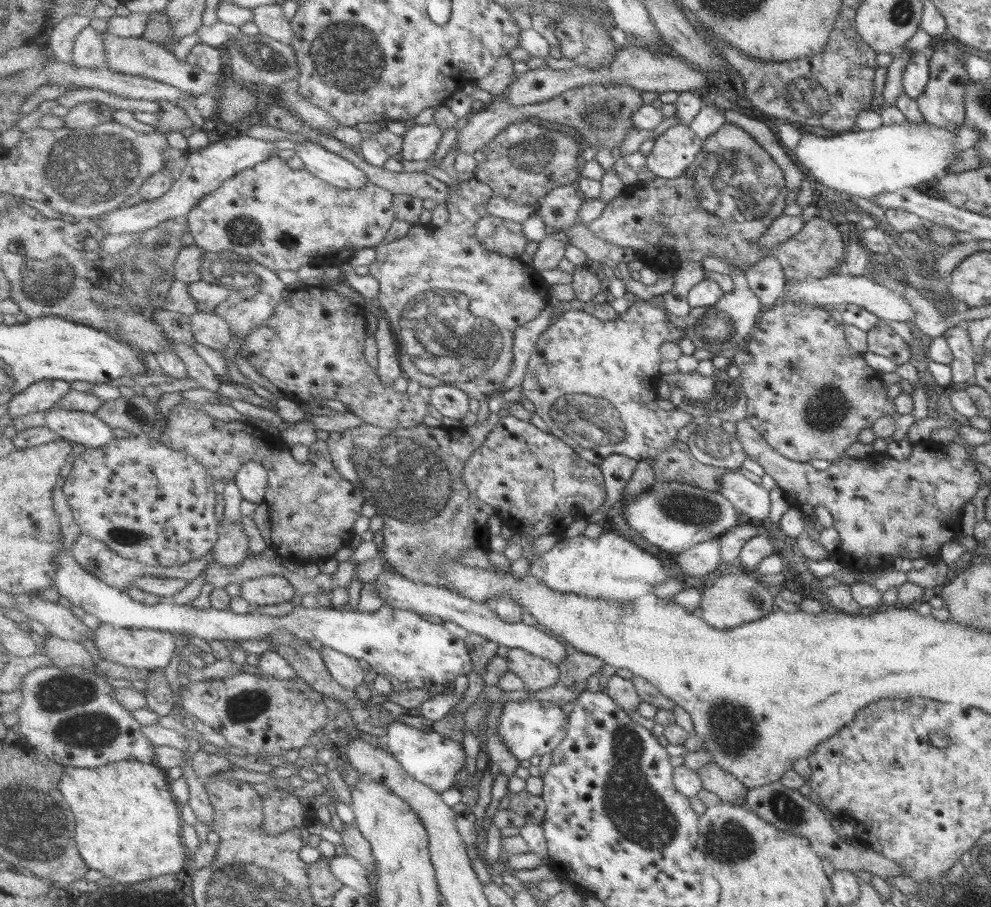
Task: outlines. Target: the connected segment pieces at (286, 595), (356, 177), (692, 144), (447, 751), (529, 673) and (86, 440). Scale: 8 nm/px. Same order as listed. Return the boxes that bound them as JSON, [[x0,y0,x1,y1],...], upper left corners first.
[[241,576,298,606],[296,142,370,189],[647,124,702,178],[387,724,468,794],[507,649,561,692],[47,407,115,448]]

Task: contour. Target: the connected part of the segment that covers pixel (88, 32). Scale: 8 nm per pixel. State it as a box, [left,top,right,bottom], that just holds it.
[74,25,109,69]

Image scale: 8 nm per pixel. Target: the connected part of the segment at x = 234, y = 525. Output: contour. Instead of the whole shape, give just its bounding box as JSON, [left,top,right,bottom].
[215,517,251,567]

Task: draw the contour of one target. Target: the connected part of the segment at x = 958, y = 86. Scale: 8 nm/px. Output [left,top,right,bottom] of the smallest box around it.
[915,41,971,132]

